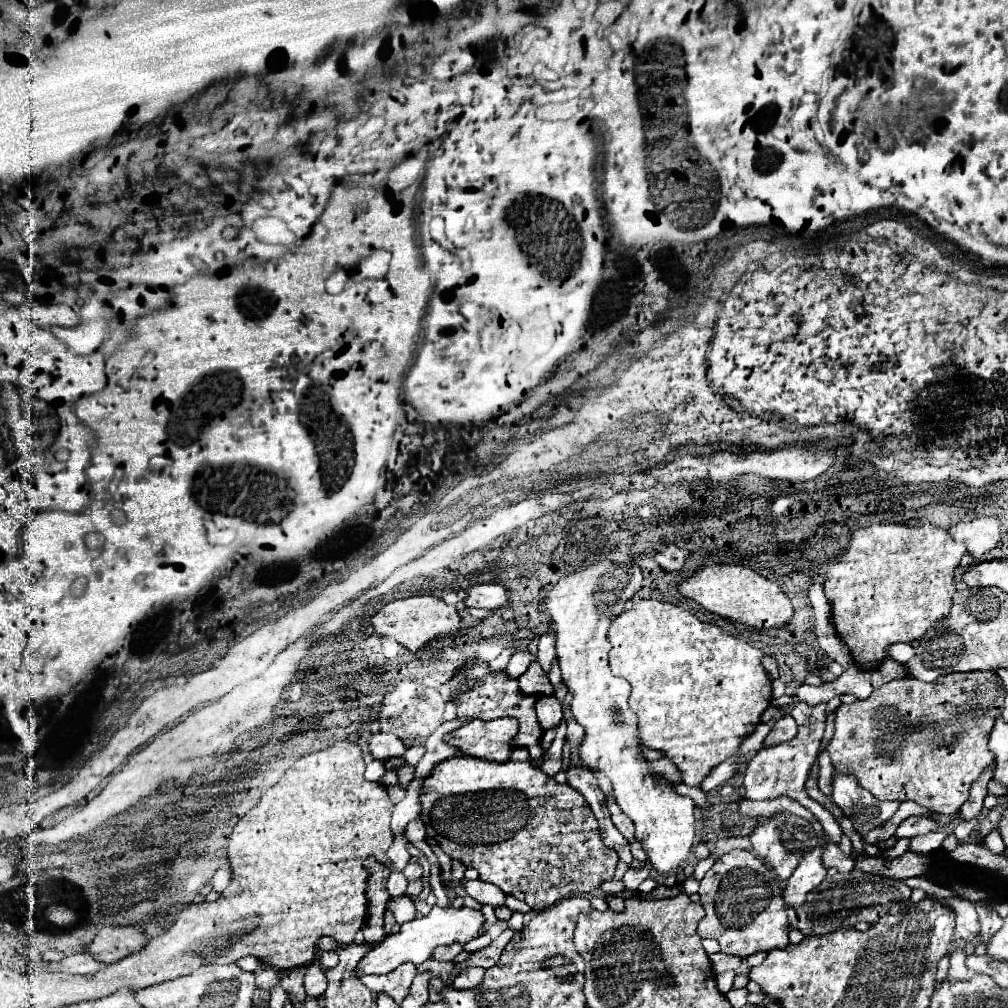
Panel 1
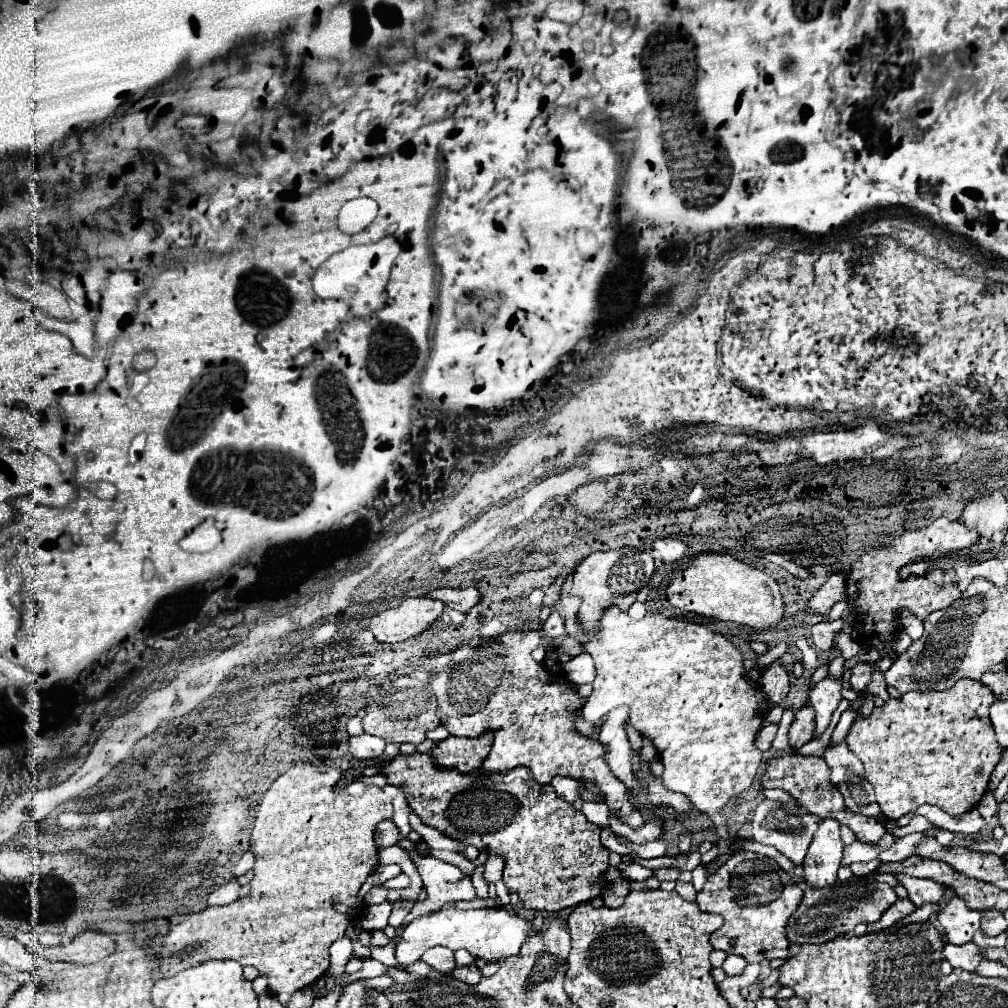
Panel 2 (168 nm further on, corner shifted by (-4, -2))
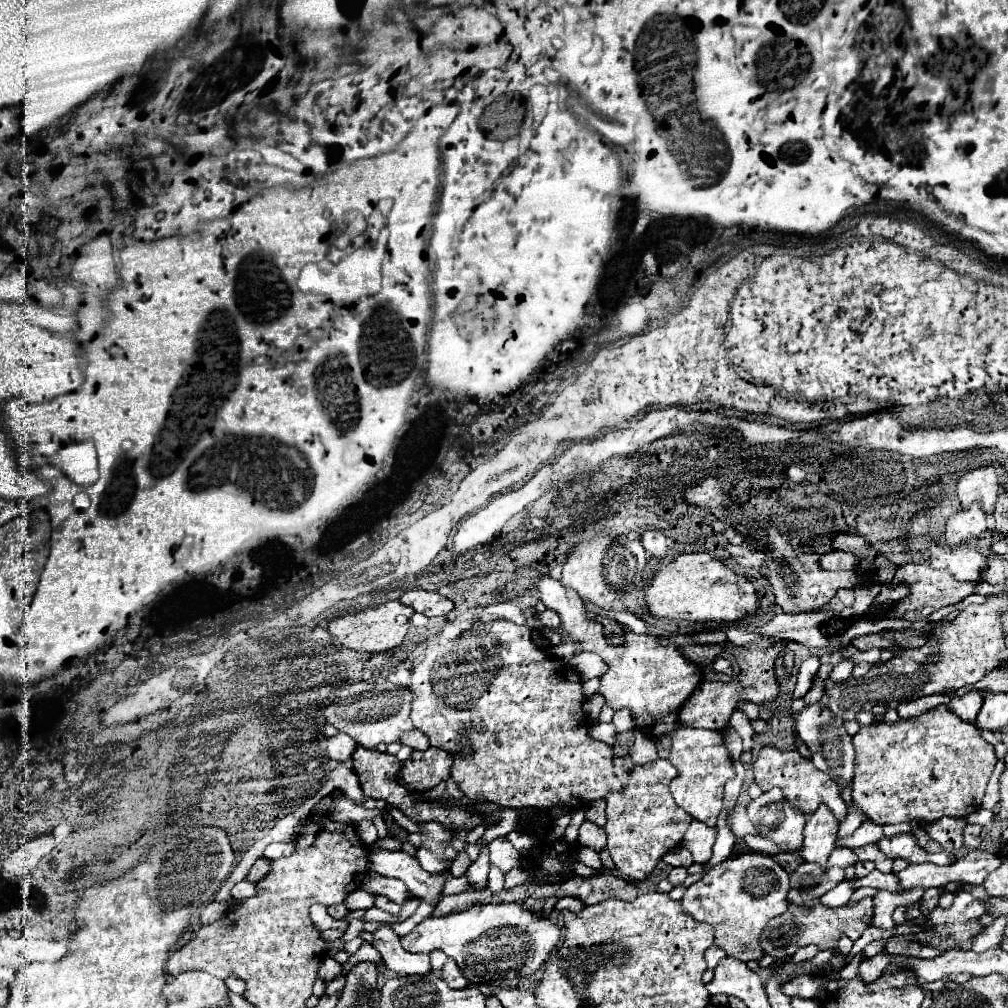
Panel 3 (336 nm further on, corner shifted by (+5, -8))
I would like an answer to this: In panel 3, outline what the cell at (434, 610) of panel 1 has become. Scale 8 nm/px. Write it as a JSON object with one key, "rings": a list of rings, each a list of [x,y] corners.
{"rings":[[[388,601],[384,605],[372,607],[372,609],[364,609],[360,613],[352,613],[352,615],[344,615],[338,619],[332,619],[328,623],[328,631],[332,633],[332,637],[346,649],[352,651],[368,651],[368,653],[378,653],[378,651],[388,651],[392,647],[398,647],[402,643],[402,639],[408,633],[410,627],[410,615],[412,615],[412,607],[402,605],[400,601]]]}

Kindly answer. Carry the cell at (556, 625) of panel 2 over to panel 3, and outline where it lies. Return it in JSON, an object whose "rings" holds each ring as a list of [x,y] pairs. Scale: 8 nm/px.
{"rings":[[[546,609],[544,613],[540,613],[540,623],[546,627],[546,629],[558,629],[560,627],[560,615],[552,609]]]}

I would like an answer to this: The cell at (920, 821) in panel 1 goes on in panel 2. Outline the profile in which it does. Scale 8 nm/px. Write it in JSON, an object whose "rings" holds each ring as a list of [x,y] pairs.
{"rings":[[[887,833],[881,841],[869,845],[869,843],[863,843],[863,841],[855,841],[851,845],[845,847],[845,857],[843,857],[843,865],[851,865],[855,861],[871,861],[871,859],[877,859],[881,851],[889,849],[893,843],[897,841],[897,837],[893,833]]]}

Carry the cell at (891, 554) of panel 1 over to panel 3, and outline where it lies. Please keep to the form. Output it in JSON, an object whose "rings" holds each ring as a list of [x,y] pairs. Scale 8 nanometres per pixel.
{"rings":[[[972,503],[968,509],[954,513],[946,523],[946,531],[944,531],[946,545],[956,547],[966,539],[986,531],[986,517],[988,517],[986,511],[978,503]]]}

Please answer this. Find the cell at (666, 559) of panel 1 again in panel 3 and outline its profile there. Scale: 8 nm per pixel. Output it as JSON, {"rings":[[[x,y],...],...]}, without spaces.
{"rings":[[[646,529],[642,533],[642,545],[654,557],[664,557],[668,553],[668,539],[658,529]]]}

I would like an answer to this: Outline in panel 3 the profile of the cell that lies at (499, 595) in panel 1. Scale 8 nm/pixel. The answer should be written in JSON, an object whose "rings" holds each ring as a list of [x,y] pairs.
{"rings":[[[412,589],[402,593],[402,597],[398,599],[404,605],[410,605],[416,613],[422,613],[426,617],[438,617],[438,615],[446,615],[452,611],[454,603],[446,597],[442,597],[440,593],[432,593],[432,591],[422,591],[422,589]]]}

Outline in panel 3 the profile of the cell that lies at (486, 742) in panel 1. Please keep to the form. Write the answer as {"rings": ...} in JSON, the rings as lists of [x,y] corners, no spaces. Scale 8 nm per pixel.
{"rings":[[[430,747],[426,751],[414,751],[410,759],[402,763],[402,769],[398,771],[398,781],[410,789],[426,791],[450,779],[450,765],[452,757],[436,747]]]}

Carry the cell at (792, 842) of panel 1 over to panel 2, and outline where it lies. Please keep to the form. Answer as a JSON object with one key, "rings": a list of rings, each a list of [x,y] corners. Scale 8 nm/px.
{"rings":[[[767,799],[757,805],[751,825],[753,825],[753,839],[757,843],[779,849],[785,857],[789,857],[789,861],[793,865],[801,865],[801,861],[805,859],[805,853],[809,849],[809,843],[813,841],[813,835],[819,829],[817,819],[811,813],[807,813],[805,809],[795,807],[795,805],[779,805],[779,801],[767,801]]]}

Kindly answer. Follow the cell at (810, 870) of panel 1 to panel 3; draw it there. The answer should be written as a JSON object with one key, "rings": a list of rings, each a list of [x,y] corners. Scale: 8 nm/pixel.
{"rings":[[[820,805],[814,813],[810,813],[804,827],[804,845],[800,853],[802,859],[820,863],[824,867],[830,851],[834,849],[838,827],[840,821],[832,815],[832,811],[828,811],[828,807]]]}

